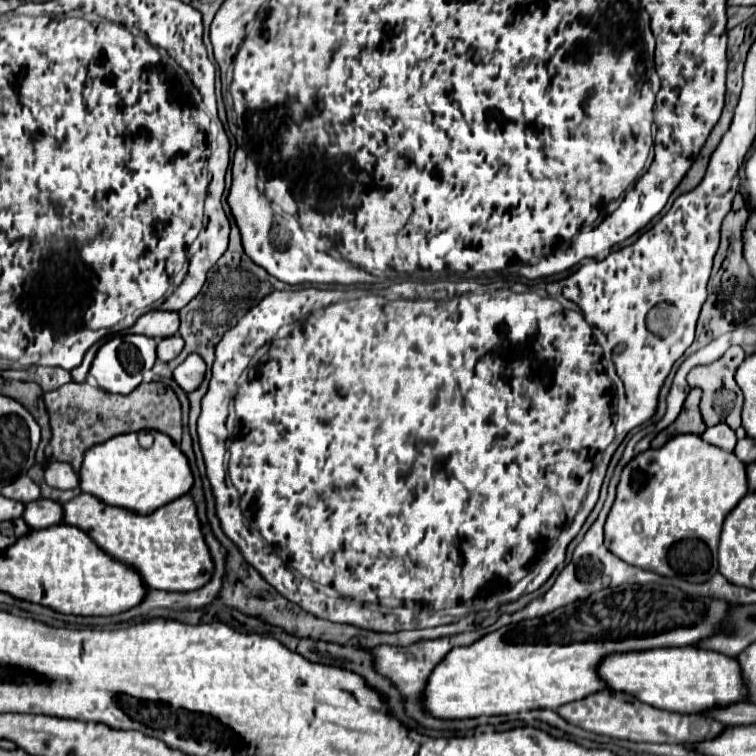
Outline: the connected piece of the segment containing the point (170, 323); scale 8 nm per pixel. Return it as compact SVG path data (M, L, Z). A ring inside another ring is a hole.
M165 310L147 312L133 326L133 334L143 334L143 336L149 336L155 340L169 338L169 336L177 334L177 330L179 330L179 314L165 312Z

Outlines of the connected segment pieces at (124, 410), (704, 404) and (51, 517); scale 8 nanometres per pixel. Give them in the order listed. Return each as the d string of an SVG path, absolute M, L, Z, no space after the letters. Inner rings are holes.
M69 382L53 392L45 394L45 404L51 418L51 442L45 450L47 460L67 462L75 472L81 468L85 450L105 442L113 436L141 430L157 430L167 434L177 446L181 442L181 406L175 392L163 382L139 384L127 396L113 396L101 392L101 388L87 382Z
M731 346L719 360L705 364L705 366L695 366L689 374L687 374L687 382L691 388L701 388L703 390L703 398L701 398L701 414L703 414L703 422L707 426L715 426L725 422L729 428L737 430L741 426L741 406L743 406L743 394L735 382L735 370L739 368L739 364L745 360L745 352L741 346Z
M39 498L39 500L33 500L31 504L25 506L23 520L27 522L27 526L31 530L49 528L53 524L61 524L63 522L63 508L61 508L61 504L57 504L53 500Z

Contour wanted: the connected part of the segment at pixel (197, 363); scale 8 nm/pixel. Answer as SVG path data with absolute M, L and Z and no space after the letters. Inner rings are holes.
M191 354L187 356L187 360L183 364L179 364L173 372L173 380L183 388L183 392L193 392L199 388L199 384L203 382L205 376L205 362L201 360L201 356Z

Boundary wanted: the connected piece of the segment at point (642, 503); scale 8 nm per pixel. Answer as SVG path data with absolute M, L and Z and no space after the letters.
M697 434L675 436L659 450L637 454L623 470L615 504L605 522L605 546L623 562L667 578L705 582L717 572L717 544L725 516L747 494L745 464Z

